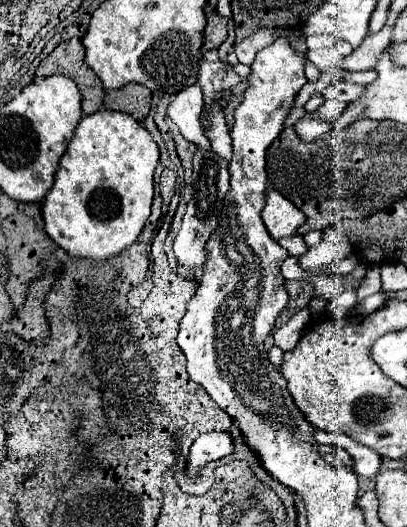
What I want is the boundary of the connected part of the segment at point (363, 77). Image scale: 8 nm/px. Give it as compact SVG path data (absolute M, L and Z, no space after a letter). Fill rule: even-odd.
M347 72L345 80L347 82L357 82L357 84L371 84L377 78L377 72Z

